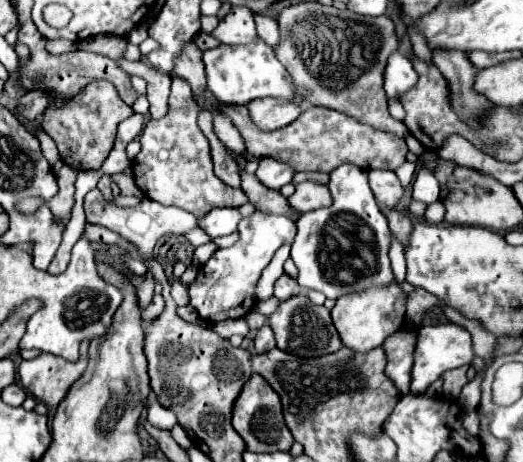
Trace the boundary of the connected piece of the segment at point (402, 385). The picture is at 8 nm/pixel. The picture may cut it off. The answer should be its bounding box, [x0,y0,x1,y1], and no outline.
[382,329,416,394]

